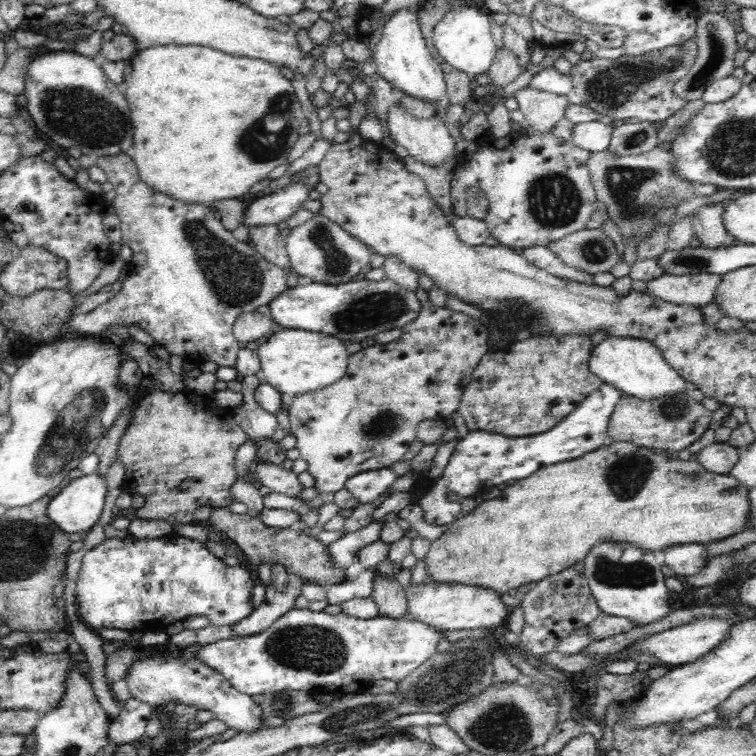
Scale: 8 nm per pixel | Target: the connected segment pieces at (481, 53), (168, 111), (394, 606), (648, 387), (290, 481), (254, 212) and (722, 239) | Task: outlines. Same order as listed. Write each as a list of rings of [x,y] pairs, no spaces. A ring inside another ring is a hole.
[[[476,7],[449,10],[433,30],[433,42],[438,54],[452,68],[466,73],[470,78],[484,74],[493,63],[497,48],[490,35],[491,17],[488,11]]]
[[[166,44],[138,49],[130,58],[132,73],[121,85],[132,116],[133,146],[129,153],[136,163],[141,182],[146,183],[151,190],[178,199],[179,202],[210,206],[221,200],[241,198],[253,184],[265,179],[271,170],[286,162],[288,153],[300,136],[298,129],[305,116],[291,80],[280,74],[277,65],[270,64],[268,60],[258,60],[257,57],[238,56],[222,52],[221,49],[192,44]]]
[[[375,572],[371,598],[376,602],[380,616],[402,619],[407,610],[406,590],[395,578],[386,578],[390,577],[382,577]]]
[[[610,336],[602,340],[600,344],[592,348],[589,367],[593,374],[603,384],[613,385],[622,390],[623,395],[651,400],[656,397],[670,397],[687,391],[687,381],[679,375],[679,372],[666,363],[662,350],[654,345],[654,342],[646,341],[645,338],[632,336]]]
[[[261,464],[257,465],[257,471],[261,486],[266,486],[271,492],[297,498],[304,489],[297,474],[292,470],[285,470],[276,464]]]
[[[296,180],[284,188],[280,188],[256,199],[244,211],[244,226],[260,226],[286,221],[308,199],[312,190],[303,180]]]
[[[702,206],[696,210],[694,218],[694,236],[702,240],[706,250],[720,250],[720,246],[737,246],[741,243],[726,229],[724,206]]]

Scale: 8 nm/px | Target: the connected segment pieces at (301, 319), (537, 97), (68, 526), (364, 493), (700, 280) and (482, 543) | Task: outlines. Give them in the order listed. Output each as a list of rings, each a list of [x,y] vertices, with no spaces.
[[[369,279],[350,280],[342,284],[324,284],[304,281],[287,289],[269,304],[272,321],[283,329],[306,329],[337,337],[343,342],[360,342],[375,337],[386,330],[403,328],[410,324],[420,313],[420,301],[412,289],[402,288],[392,280],[372,281]]]
[[[526,83],[524,87],[514,91],[513,97],[525,117],[526,127],[514,135],[543,135],[553,132],[554,126],[565,116],[569,104],[567,96],[539,91]]]
[[[97,473],[71,480],[48,503],[46,516],[62,532],[85,534],[100,518],[106,496],[106,479]]]
[[[390,468],[355,473],[346,480],[346,490],[359,502],[370,504],[378,496],[384,494],[397,476]]]
[[[712,272],[666,274],[647,282],[654,296],[679,305],[701,306],[706,310],[714,301],[723,275]]]
[[[608,440],[601,448],[590,452],[582,458],[570,460],[566,463],[550,464],[533,472],[532,475],[516,481],[514,485],[508,485],[499,497],[489,499],[484,495],[484,502],[475,507],[469,514],[450,522],[450,528],[430,544],[427,549],[426,564],[428,572],[438,583],[460,583],[470,586],[493,589],[498,594],[514,593],[522,584],[533,584],[544,580],[546,576],[558,574],[577,562],[584,560],[594,545],[599,541],[630,541],[638,544],[641,548],[652,552],[661,552],[666,545],[670,544],[706,544],[746,531],[752,524],[752,501],[749,500],[750,488],[727,474],[716,474],[704,468],[700,462],[694,460],[680,460],[671,458],[669,454],[654,451],[650,448],[635,447],[632,443]]]

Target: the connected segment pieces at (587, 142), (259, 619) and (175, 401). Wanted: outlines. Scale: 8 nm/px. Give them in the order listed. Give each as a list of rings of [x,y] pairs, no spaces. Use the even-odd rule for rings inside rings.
[[[593,121],[574,125],[572,131],[573,141],[591,153],[606,151],[611,143],[613,127],[606,126],[600,121]]]
[[[274,585],[266,588],[266,596],[260,606],[256,607],[240,623],[230,625],[230,636],[246,636],[248,633],[260,633],[270,628],[283,614],[294,608],[296,599],[302,594],[300,587],[288,586],[278,592]]]
[[[156,390],[140,400],[134,409],[131,423],[120,437],[117,450],[118,461],[124,467],[121,488],[128,493],[136,492],[145,498],[144,506],[136,509],[137,518],[166,520],[172,527],[190,524],[196,508],[224,508],[236,500],[232,495],[232,486],[238,482],[237,452],[241,444],[248,440],[248,435],[235,422],[233,413],[232,408],[216,406],[210,396],[195,397],[187,391],[164,393]],[[186,478],[197,480],[197,483],[187,489],[179,489]]]

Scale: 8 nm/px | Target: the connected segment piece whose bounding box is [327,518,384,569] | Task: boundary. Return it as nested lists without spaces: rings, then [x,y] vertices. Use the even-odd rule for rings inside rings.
[[[384,518],[381,521],[372,520],[368,526],[345,534],[338,540],[330,543],[327,548],[332,555],[332,559],[336,561],[338,567],[347,569],[357,562],[356,552],[360,548],[364,548],[366,544],[370,544],[380,540],[380,531],[384,526]]]

